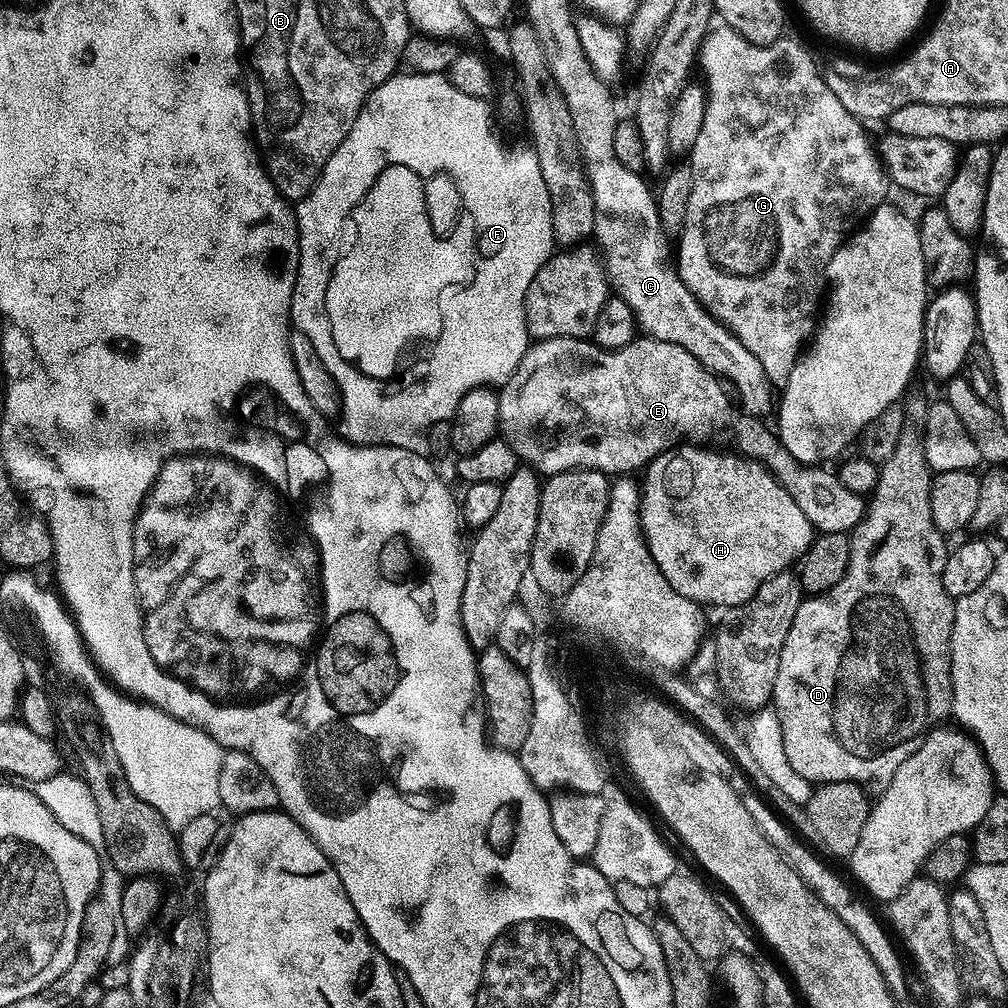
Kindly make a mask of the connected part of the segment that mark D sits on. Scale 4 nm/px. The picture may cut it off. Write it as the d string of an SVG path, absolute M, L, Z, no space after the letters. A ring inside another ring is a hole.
M915 386L909 387L906 395L902 400L904 410L904 425L898 434L898 440L894 442L894 450L890 450L890 454L879 465L880 477L876 483L876 489L870 493L870 499L866 504L864 517L859 520L855 528L850 533L852 545L850 546L850 562L846 566L846 574L842 574L842 582L838 582L838 586L834 586L828 592L809 595L807 598L801 599L798 610L794 614L794 622L790 622L790 634L786 634L786 642L782 642L782 654L778 658L778 678L774 678L774 690L772 691L771 707L774 709L774 714L778 718L778 722L782 726L782 746L786 746L786 758L790 762L790 766L794 766L794 770L798 770L798 774L802 774L802 778L812 781L813 785L819 786L829 784L830 782L850 782L851 784L859 784L861 786L869 786L868 784L877 784L877 789L883 790L890 782L890 778L894 778L894 774L898 770L898 766L902 766L902 762L906 762L906 758L910 758L910 754L914 754L914 750L918 750L918 746L922 746L924 737L937 727L941 722L949 719L952 711L952 631L954 630L954 614L956 606L954 597L946 594L946 586L942 586L942 570L946 566L946 558L950 551L949 545L944 545L946 540L945 533L939 532L934 526L934 520L930 514L930 486L932 485L933 471L928 467L926 462L926 450L924 449L924 430L922 425L926 422L926 414L928 413L929 397L926 398L919 392Z

